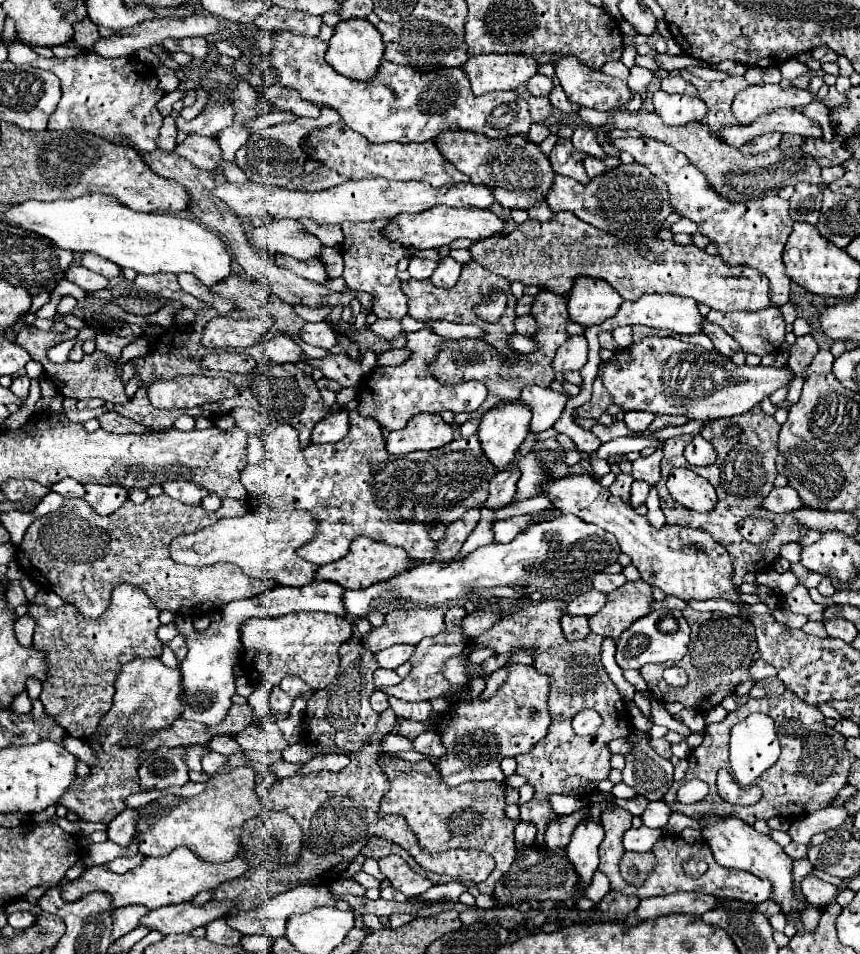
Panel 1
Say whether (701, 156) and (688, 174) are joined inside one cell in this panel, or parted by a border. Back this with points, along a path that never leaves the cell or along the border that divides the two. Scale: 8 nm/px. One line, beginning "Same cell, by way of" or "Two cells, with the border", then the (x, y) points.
Two cells, with the border (648, 137), (656, 139), (665, 145), (670, 145), (679, 153), (686, 155), (687, 159), (697, 169), (706, 174), (709, 183), (720, 196), (736, 202)

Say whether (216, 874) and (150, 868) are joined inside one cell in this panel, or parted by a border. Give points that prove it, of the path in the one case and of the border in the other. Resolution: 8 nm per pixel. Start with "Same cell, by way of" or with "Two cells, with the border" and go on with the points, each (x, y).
Same cell, by way of (183, 872)

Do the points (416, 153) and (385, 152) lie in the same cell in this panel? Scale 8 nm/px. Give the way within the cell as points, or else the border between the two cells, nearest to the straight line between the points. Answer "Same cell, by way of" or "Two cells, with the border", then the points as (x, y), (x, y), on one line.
Same cell, by way of (401, 156)

